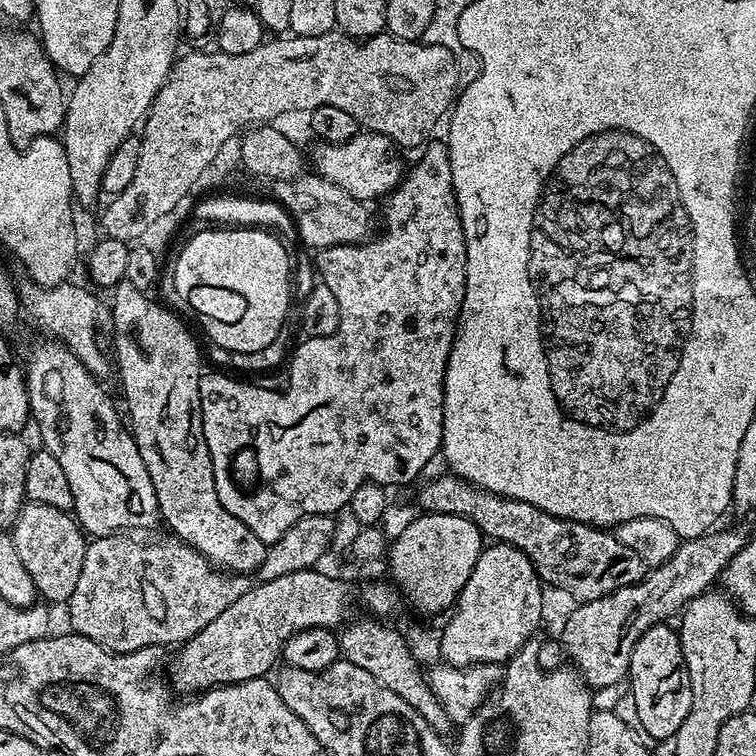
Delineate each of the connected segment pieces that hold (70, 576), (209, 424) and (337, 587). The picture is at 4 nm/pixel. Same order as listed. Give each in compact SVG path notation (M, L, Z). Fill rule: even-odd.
M28 502L17 514L16 523L11 525L10 535L22 557L22 566L26 566L30 578L34 578L37 593L45 601L68 601L74 594L74 586L78 586L86 547L85 533L75 519L62 510L54 510L54 506Z
M429 143L427 147L419 153L420 161L416 165L407 169L406 175L401 179L400 183L388 193L384 204L384 233L375 240L369 238L363 244L339 244L338 246L330 246L329 248L319 249L317 258L314 260L314 268L318 273L319 279L326 286L330 286L330 290L334 290L334 298L338 298L338 310L340 311L340 321L338 322L338 330L334 334L330 334L326 338L307 337L296 348L296 353L292 356L292 369L288 372L288 396L284 392L271 392L268 388L259 388L256 384L243 384L240 380L235 380L232 376L223 376L220 372L212 372L201 375L200 377L200 425L204 431L206 438L206 446L210 450L210 458L214 466L214 486L218 490L218 502L222 502L222 506L226 506L226 510L234 518L238 518L238 522L242 522L246 526L250 526L250 530L254 530L254 534L266 546L271 546L274 542L278 542L278 538L282 538L282 534L286 534L286 530L290 530L294 526L294 522L298 522L304 516L327 516L336 514L339 508L343 509L350 502L350 498L354 494L354 490L358 490L358 486L369 482L374 484L382 484L391 486L391 484L408 484L413 479L419 477L422 466L426 466L426 462L430 462L430 458L434 458L436 452L441 451L440 443L442 442L442 414L444 413L444 371L448 365L448 355L452 349L452 342L456 338L456 325L460 319L460 307L464 301L464 267L466 266L466 242L464 241L464 231L462 230L462 222L460 221L460 205L456 203L456 192L452 188L452 175L450 174L450 158L448 157L447 143L440 144Z
M303 568L294 574L253 583L210 626L175 649L176 657L168 664L171 687L177 693L199 694L209 688L221 688L223 684L259 680L267 677L272 667L277 667L284 643L295 632L305 632L308 628L332 630L343 625L348 612L348 588L320 571Z

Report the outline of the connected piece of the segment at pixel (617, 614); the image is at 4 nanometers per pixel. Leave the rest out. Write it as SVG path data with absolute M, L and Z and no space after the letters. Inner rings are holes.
M724 528L703 532L689 540L681 539L679 548L662 565L653 567L636 584L614 590L606 598L591 600L589 604L577 603L568 616L560 640L564 643L564 652L572 656L571 663L580 673L589 689L612 688L620 679L629 675L630 654L646 630L656 624L671 621L683 612L695 596L709 591L712 584L721 579L728 560L742 550L745 533L736 528Z

